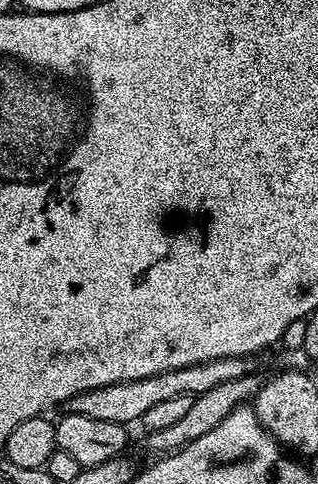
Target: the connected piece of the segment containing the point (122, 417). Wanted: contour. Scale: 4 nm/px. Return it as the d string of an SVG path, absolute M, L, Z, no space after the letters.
M229 356L210 360L208 364L194 364L175 370L165 370L161 374L153 374L149 378L117 382L111 386L90 388L88 392L80 392L69 401L70 411L85 414L89 418L101 418L105 422L117 422L130 425L130 420L142 421L145 410L157 406L157 402L165 402L169 398L188 395L199 396L205 390L213 390L221 382L229 382L233 378L248 375L247 360L242 356Z

